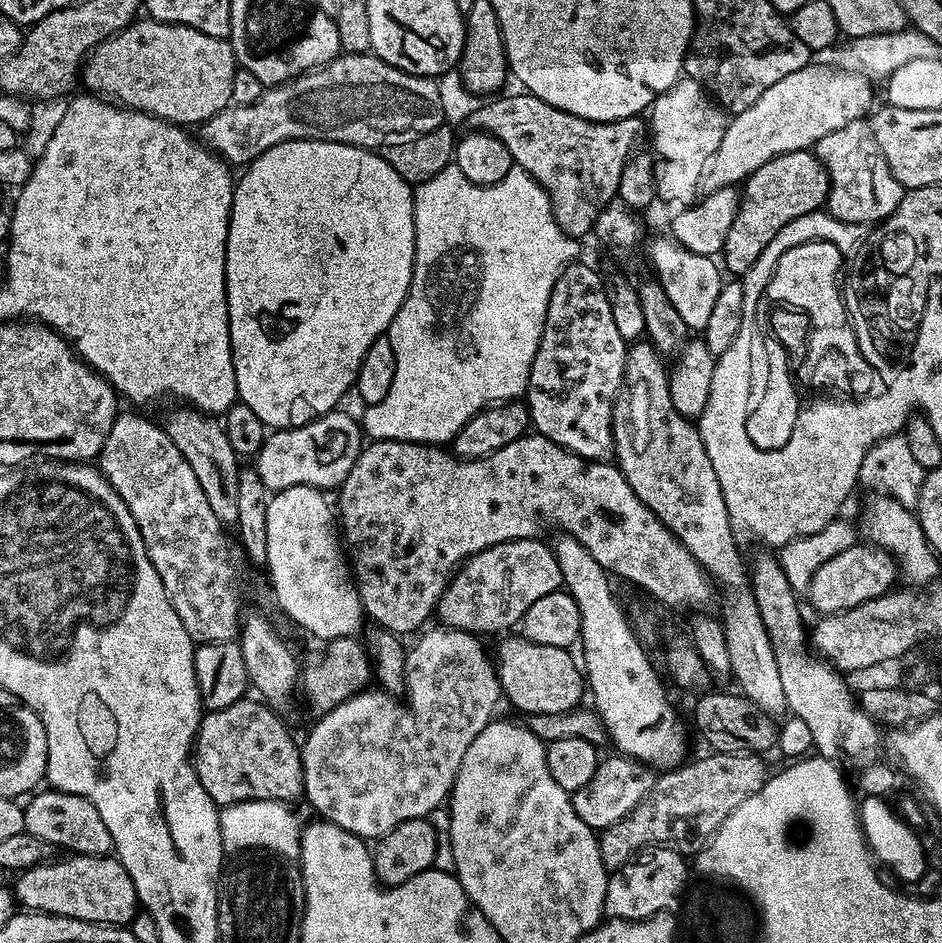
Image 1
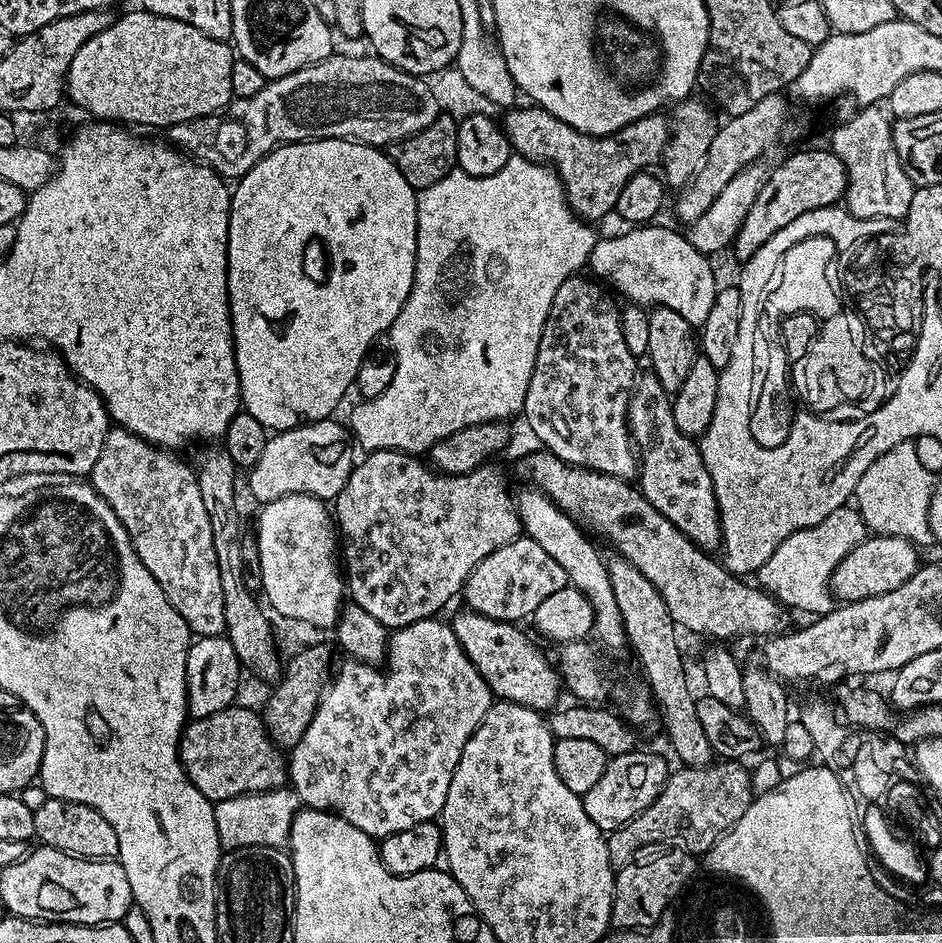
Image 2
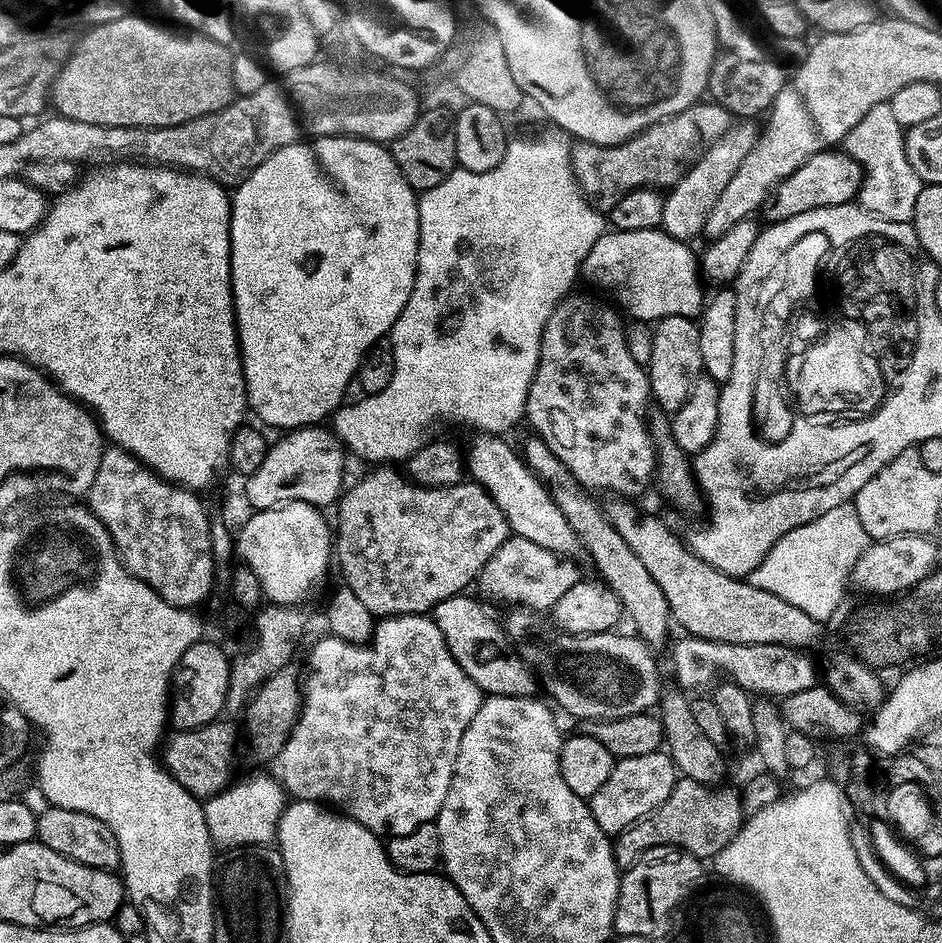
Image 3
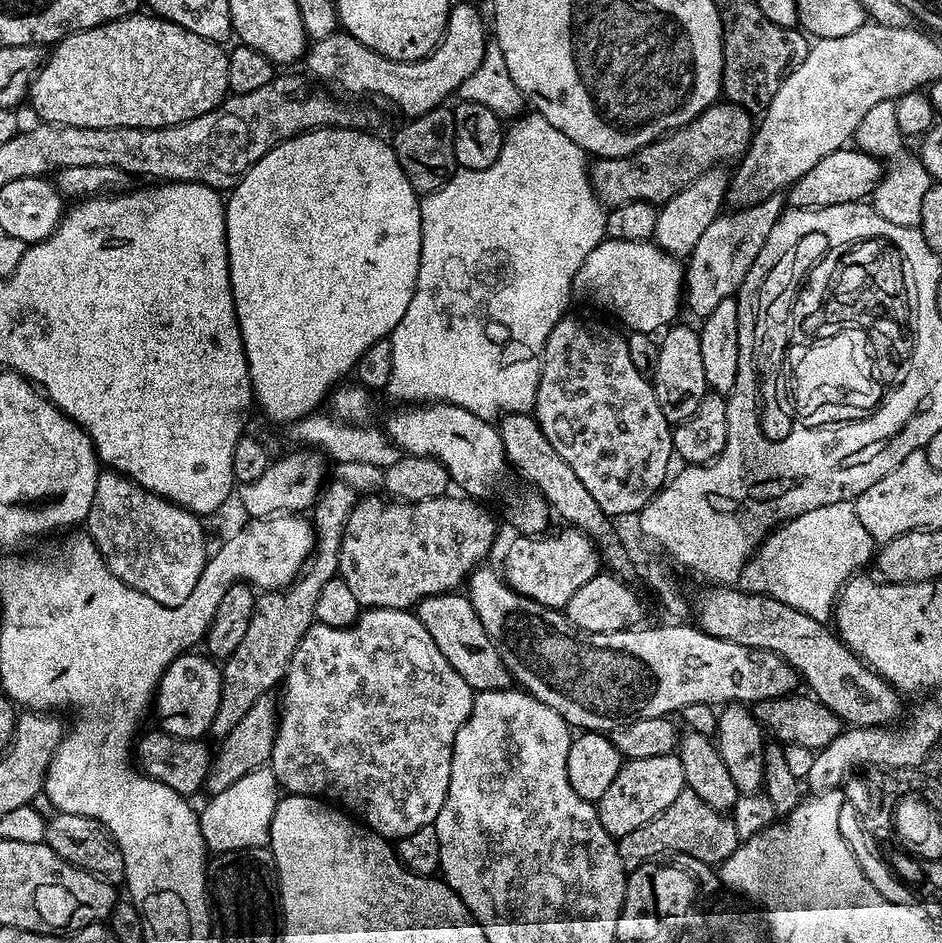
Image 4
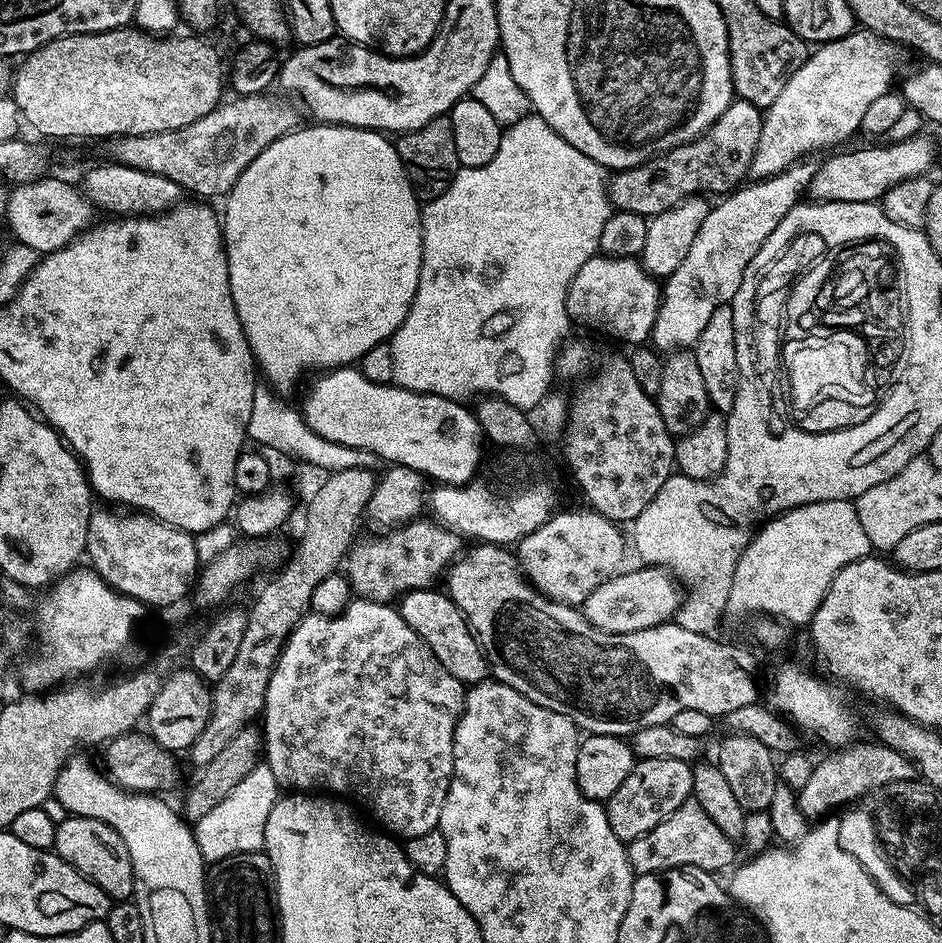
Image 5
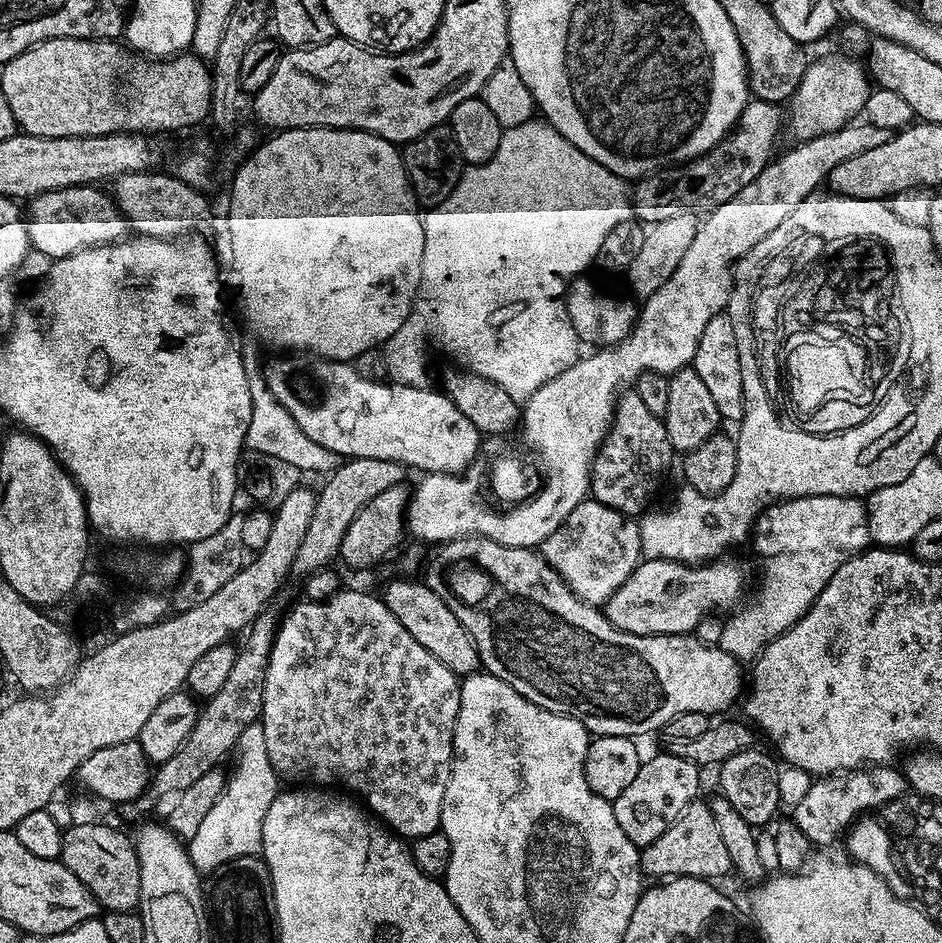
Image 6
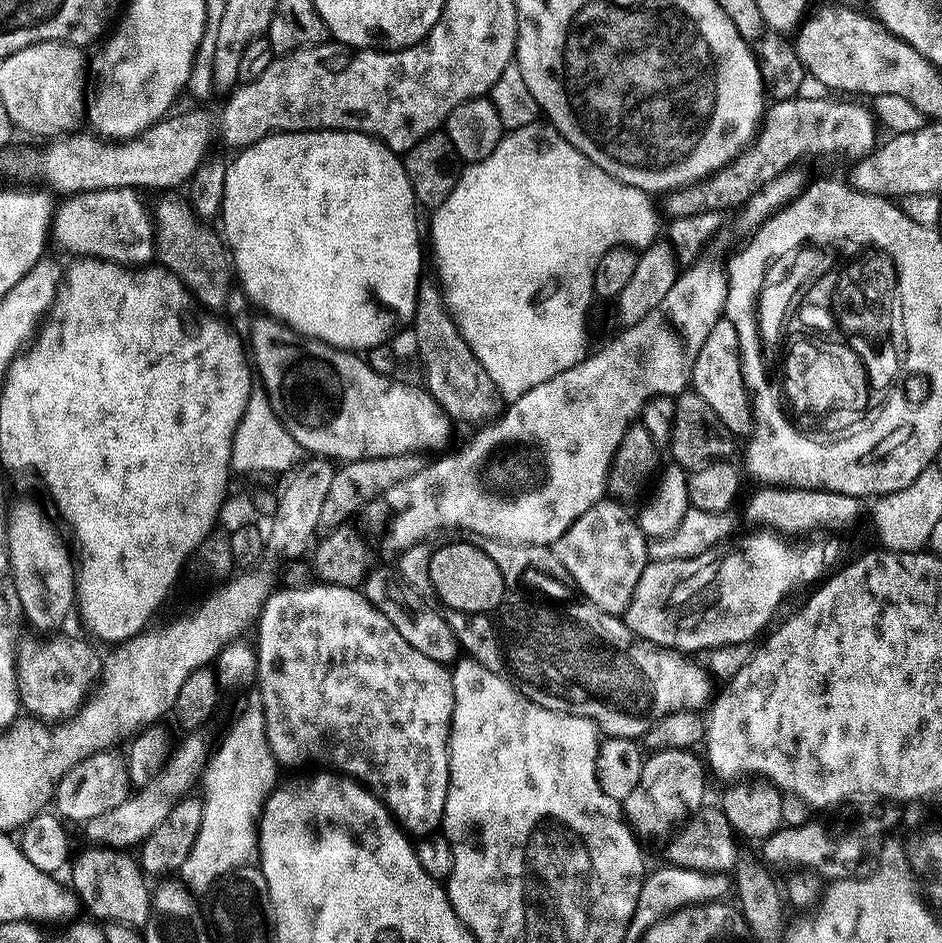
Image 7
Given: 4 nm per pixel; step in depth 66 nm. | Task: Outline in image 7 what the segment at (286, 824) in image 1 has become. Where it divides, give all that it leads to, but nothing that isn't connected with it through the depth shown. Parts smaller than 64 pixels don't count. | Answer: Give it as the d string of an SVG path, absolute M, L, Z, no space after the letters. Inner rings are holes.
M253 706L229 726L224 741L217 748L215 745L204 767L202 826L186 862L178 870L179 879L193 893L207 893L220 876L257 863L260 854L258 817L272 789L277 787L276 772L278 765L266 738L264 713Z

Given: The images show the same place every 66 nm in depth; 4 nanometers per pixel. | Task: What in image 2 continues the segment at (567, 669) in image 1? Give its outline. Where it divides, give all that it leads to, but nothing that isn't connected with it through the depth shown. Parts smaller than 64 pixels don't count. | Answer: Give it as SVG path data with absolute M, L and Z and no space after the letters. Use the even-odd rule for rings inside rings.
M463 610L456 617L450 620L454 634L462 650L466 654L466 658L470 658L470 662L478 670L478 674L482 674L482 678L487 682L488 689L491 690L493 697L499 698L501 701L509 704L521 704L527 708L532 708L538 713L544 714L549 710L557 707L556 699L559 698L560 692L562 696L562 681L560 673L550 661L544 657L544 652L527 636L524 632L519 632L515 623L507 620L495 620L494 618L486 618L482 614L471 610Z

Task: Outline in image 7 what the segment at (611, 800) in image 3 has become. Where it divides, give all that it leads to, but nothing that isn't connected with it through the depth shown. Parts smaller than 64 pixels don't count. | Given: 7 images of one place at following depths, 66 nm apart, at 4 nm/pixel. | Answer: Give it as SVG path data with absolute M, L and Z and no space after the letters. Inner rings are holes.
M666 750L652 752L645 759L638 786L622 802L624 818L641 841L667 841L693 812L700 811L705 803L706 764L696 754L692 750Z

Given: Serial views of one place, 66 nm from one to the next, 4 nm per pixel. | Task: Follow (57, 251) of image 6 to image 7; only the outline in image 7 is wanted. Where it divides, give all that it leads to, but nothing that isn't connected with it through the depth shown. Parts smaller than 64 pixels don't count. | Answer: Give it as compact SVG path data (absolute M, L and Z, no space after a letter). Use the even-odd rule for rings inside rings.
M107 188L93 192L78 192L74 196L61 199L52 214L51 239L60 248L73 252L76 258L109 260L112 264L125 266L148 266L153 263L152 255L158 252L154 216L144 205L144 200L135 188Z

